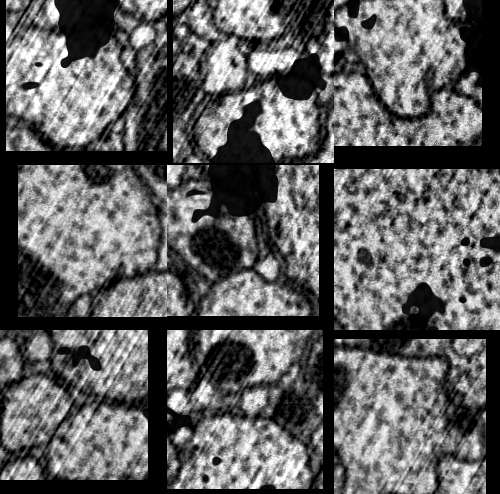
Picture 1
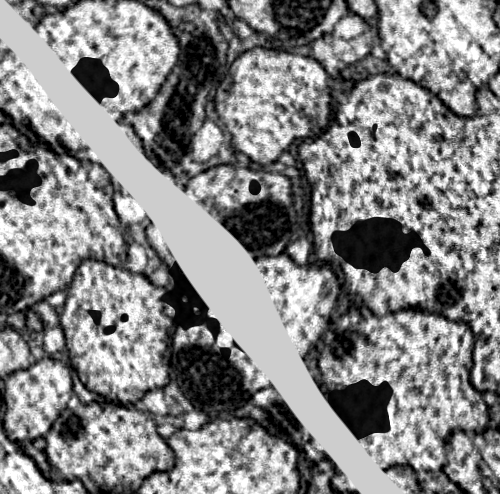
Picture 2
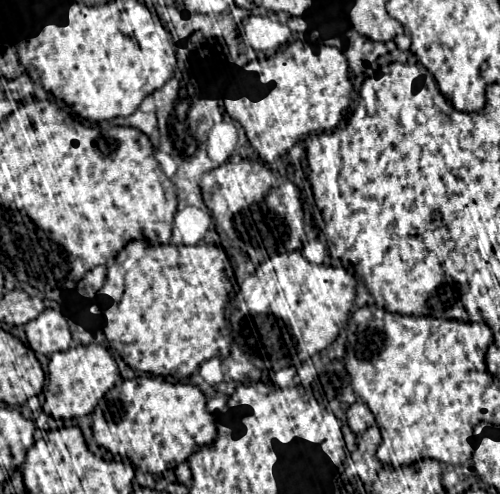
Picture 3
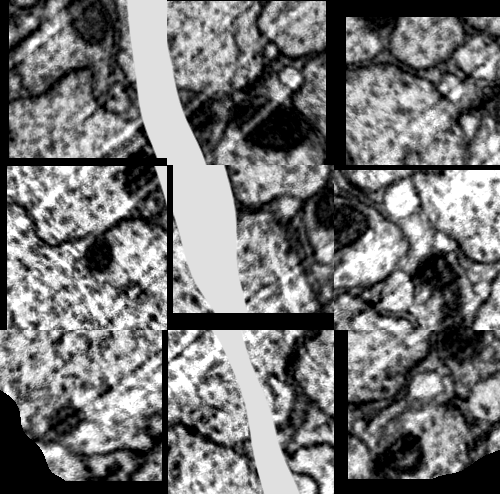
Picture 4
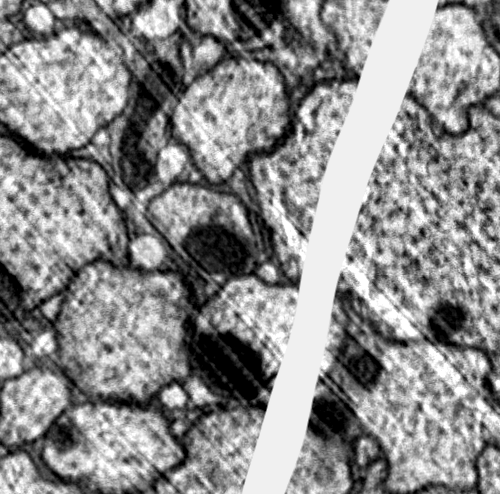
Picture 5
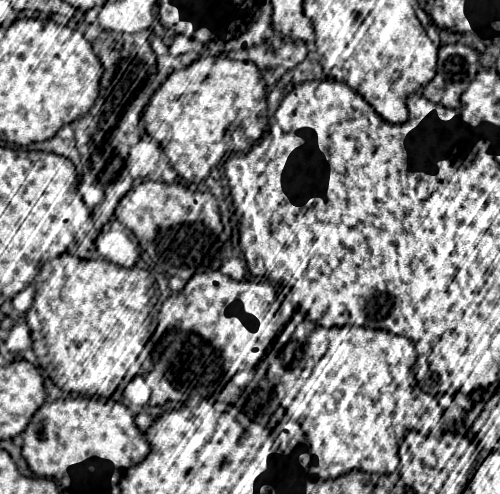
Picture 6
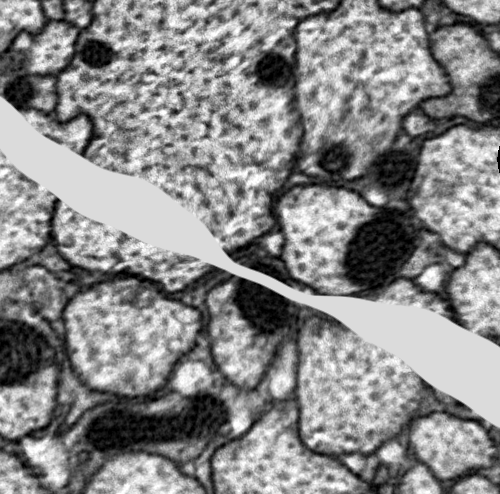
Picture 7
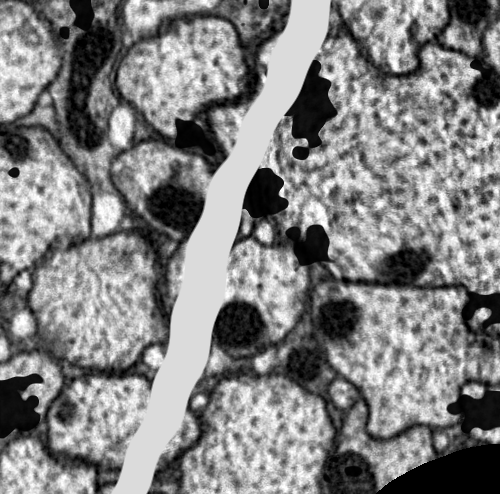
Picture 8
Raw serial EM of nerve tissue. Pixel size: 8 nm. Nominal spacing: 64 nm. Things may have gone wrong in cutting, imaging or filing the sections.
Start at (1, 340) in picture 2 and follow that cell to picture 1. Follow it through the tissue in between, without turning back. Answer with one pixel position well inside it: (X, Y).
(3, 363)

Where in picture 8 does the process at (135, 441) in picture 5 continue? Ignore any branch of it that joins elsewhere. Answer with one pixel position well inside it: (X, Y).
(109, 421)

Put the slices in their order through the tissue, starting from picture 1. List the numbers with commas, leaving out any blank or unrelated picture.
1, 8, 3, 4, 5, 6, 7, 2

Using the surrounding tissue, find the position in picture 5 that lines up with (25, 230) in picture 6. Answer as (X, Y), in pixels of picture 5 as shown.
(60, 236)

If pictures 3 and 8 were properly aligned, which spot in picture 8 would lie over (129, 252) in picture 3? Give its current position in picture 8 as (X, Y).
(54, 250)

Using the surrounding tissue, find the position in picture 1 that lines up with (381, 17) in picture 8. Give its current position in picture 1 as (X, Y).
(398, 57)

